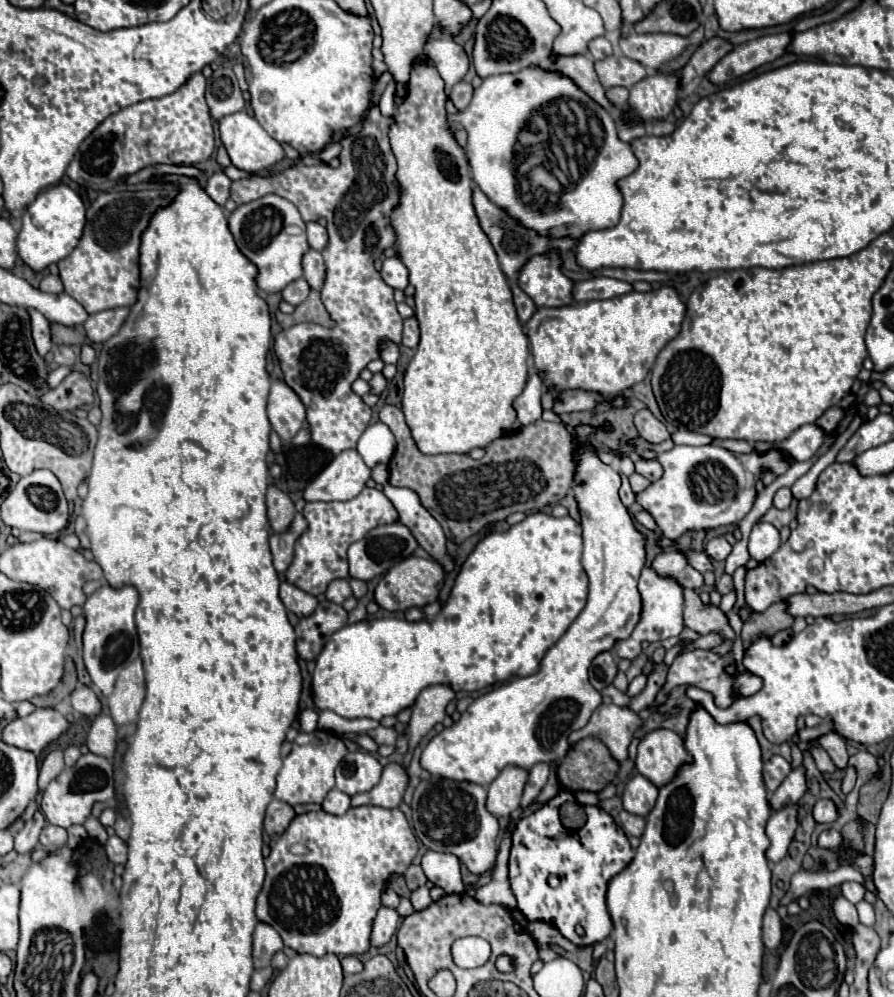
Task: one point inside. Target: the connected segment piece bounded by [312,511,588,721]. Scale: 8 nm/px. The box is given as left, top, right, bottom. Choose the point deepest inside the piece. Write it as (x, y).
(373, 669)

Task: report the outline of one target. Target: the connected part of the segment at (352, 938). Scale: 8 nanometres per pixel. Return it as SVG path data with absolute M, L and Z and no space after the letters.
M364 805L364 807L350 807L350 811L346 815L330 815L326 811L310 811L304 815L296 815L294 821L290 823L290 827L282 833L282 837L278 839L278 843L272 847L268 859L266 859L266 879L264 879L264 887L258 895L256 901L256 917L268 925L272 925L280 937L284 939L284 945L292 947L296 953L310 953L316 957L322 957L326 953L334 953L338 957L348 957L348 955L364 955L370 951L370 935L372 935L372 925L376 919L378 909L382 907L380 903L380 895L386 887L386 881L396 875L396 873L404 873L408 869L408 865L412 863L412 859L418 853L418 841L404 817L404 813L400 809L384 809L384 807L376 807L376 805Z

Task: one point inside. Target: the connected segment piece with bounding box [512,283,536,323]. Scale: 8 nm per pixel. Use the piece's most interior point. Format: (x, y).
(525, 306)

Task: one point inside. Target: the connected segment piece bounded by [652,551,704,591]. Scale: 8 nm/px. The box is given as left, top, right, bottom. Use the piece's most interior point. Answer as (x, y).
(674, 564)

